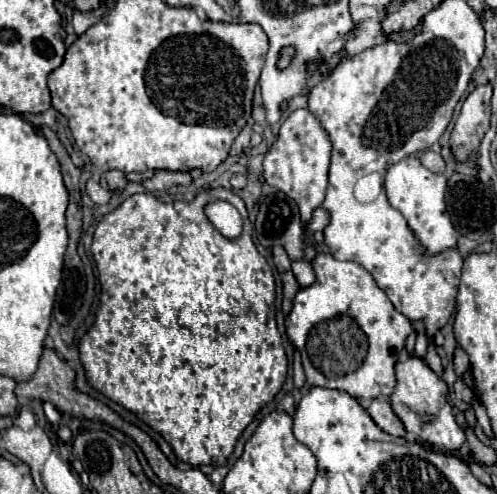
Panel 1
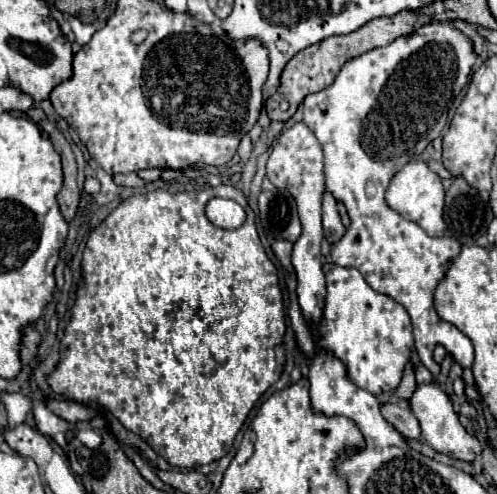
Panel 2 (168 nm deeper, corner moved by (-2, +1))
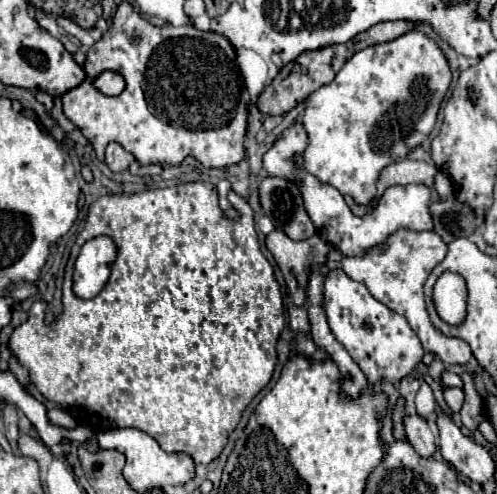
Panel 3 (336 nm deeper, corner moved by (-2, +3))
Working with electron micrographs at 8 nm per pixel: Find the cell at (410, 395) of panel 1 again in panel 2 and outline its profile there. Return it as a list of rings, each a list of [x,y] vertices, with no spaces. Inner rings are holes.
[[[431,383],[431,385],[419,385],[415,389],[415,395],[411,397],[411,411],[415,413],[415,417],[419,419],[419,425],[421,425],[421,431],[423,431],[423,439],[439,453],[445,453],[445,455],[451,455],[455,459],[461,459],[461,461],[467,461],[467,463],[473,463],[477,455],[481,455],[481,445],[479,441],[469,435],[465,431],[465,427],[459,423],[459,417],[451,405],[451,399],[447,397],[447,393],[437,385],[437,383]]]

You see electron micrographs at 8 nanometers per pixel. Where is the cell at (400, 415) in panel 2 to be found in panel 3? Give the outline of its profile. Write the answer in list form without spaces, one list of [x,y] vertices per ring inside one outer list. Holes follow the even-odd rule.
[[[407,415],[403,425],[413,449],[417,449],[417,453],[423,457],[431,457],[435,453],[435,435],[431,433],[429,423],[421,415]]]

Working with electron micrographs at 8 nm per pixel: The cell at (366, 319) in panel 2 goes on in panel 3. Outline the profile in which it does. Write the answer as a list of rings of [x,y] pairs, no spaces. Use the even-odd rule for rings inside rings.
[[[333,269],[325,277],[325,311],[335,339],[357,361],[371,385],[391,381],[397,385],[423,357],[423,347],[407,319],[377,301],[363,283],[353,281],[343,269]]]

